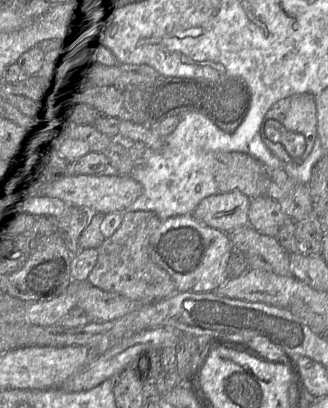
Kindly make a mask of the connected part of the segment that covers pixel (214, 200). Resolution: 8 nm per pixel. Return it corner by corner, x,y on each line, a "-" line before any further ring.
240,192
217,193
203,199
191,214
203,224
229,233
248,225
250,198

